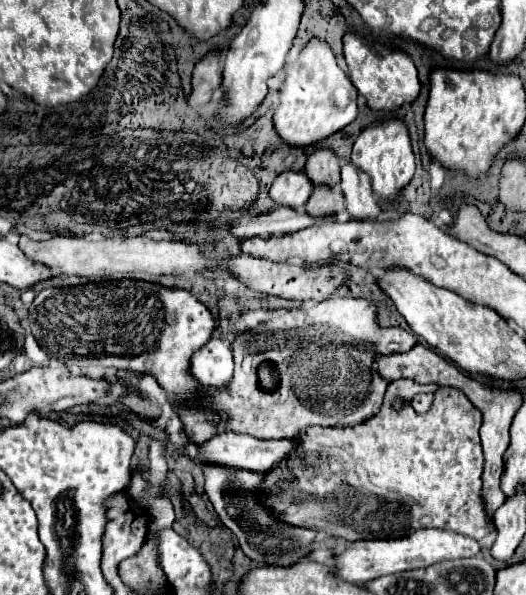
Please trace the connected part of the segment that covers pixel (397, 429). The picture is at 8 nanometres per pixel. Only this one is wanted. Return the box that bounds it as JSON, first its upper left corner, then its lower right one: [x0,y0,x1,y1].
[255,379,495,541]

